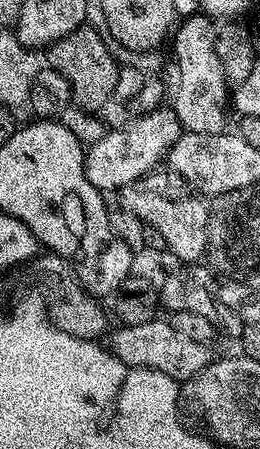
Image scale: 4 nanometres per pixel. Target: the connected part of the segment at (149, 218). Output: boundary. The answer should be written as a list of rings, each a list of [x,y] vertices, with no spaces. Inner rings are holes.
[[[123,186],[120,191],[121,209],[130,210],[144,224],[151,225],[164,236],[164,244],[169,253],[174,253],[182,264],[198,264],[206,258],[208,244],[208,220],[210,207],[201,197],[189,196],[184,199],[168,200],[153,188],[138,190],[134,186]]]

